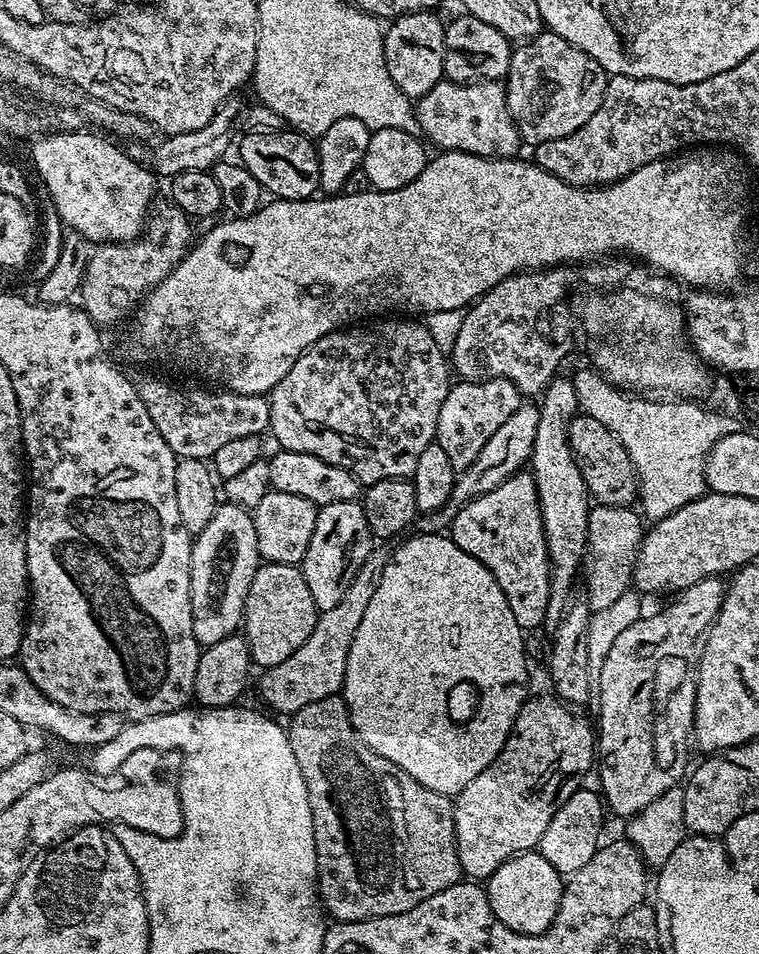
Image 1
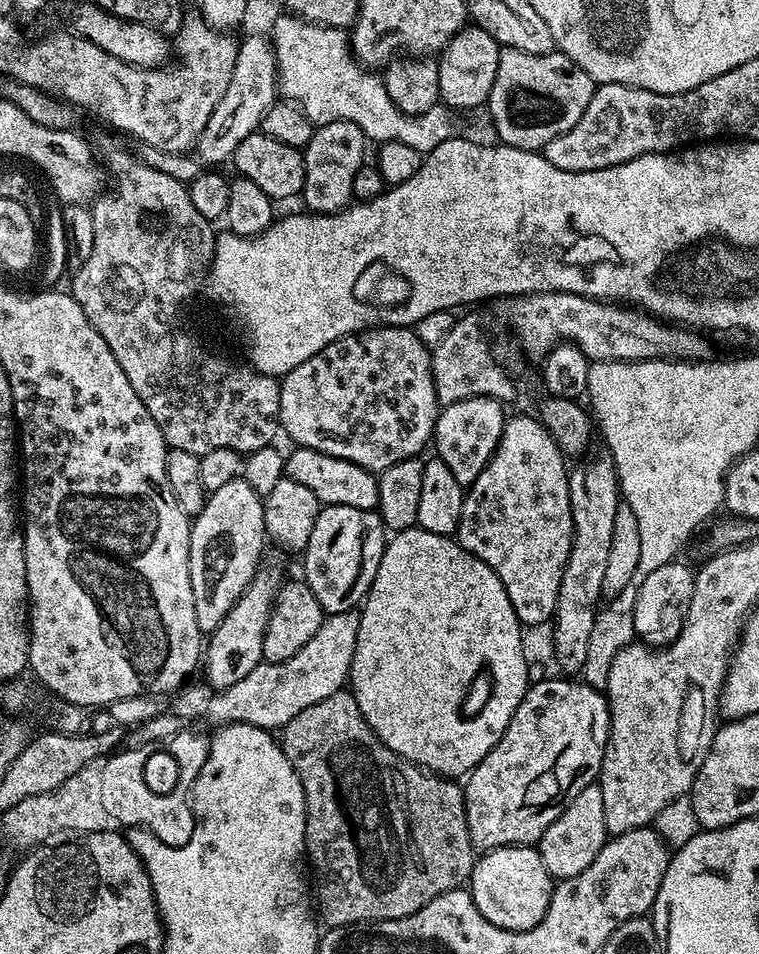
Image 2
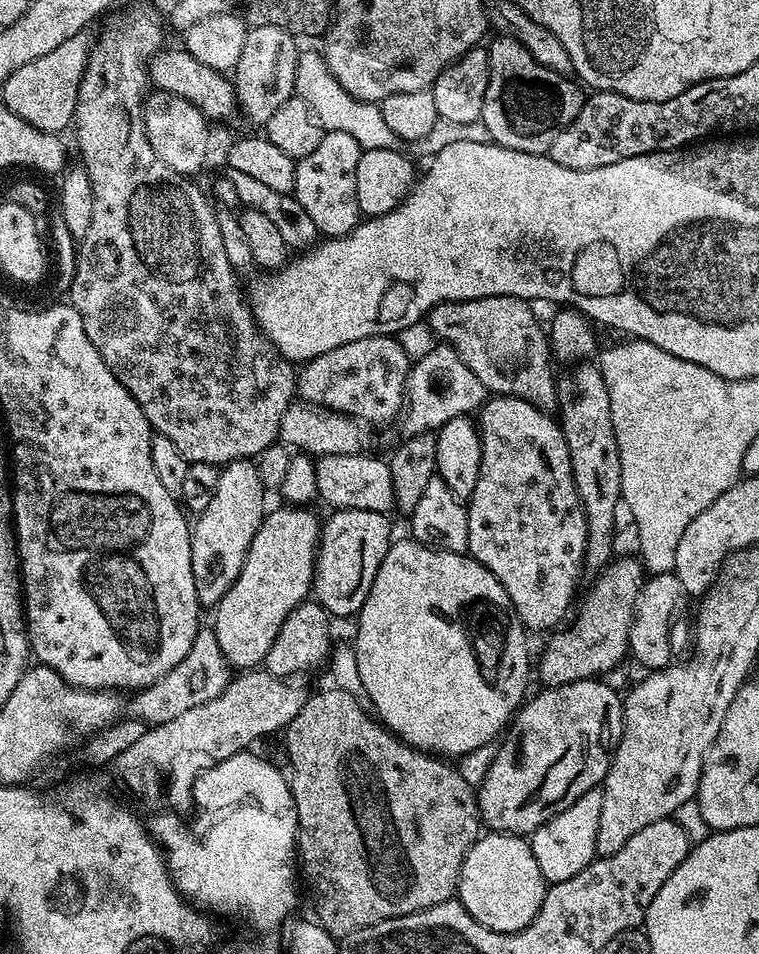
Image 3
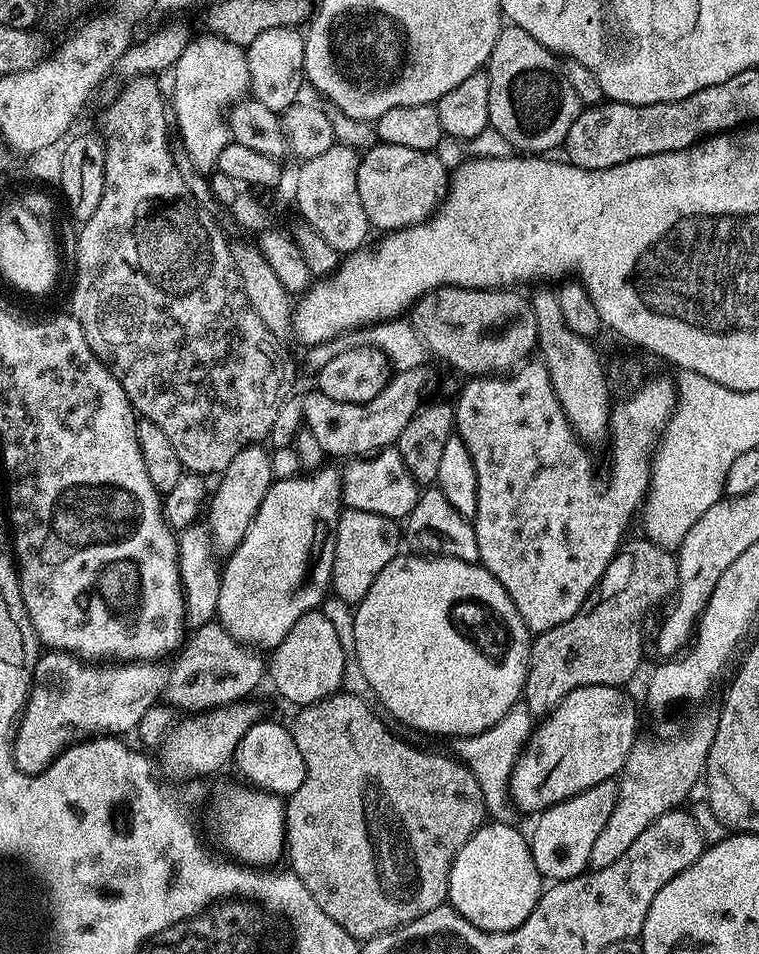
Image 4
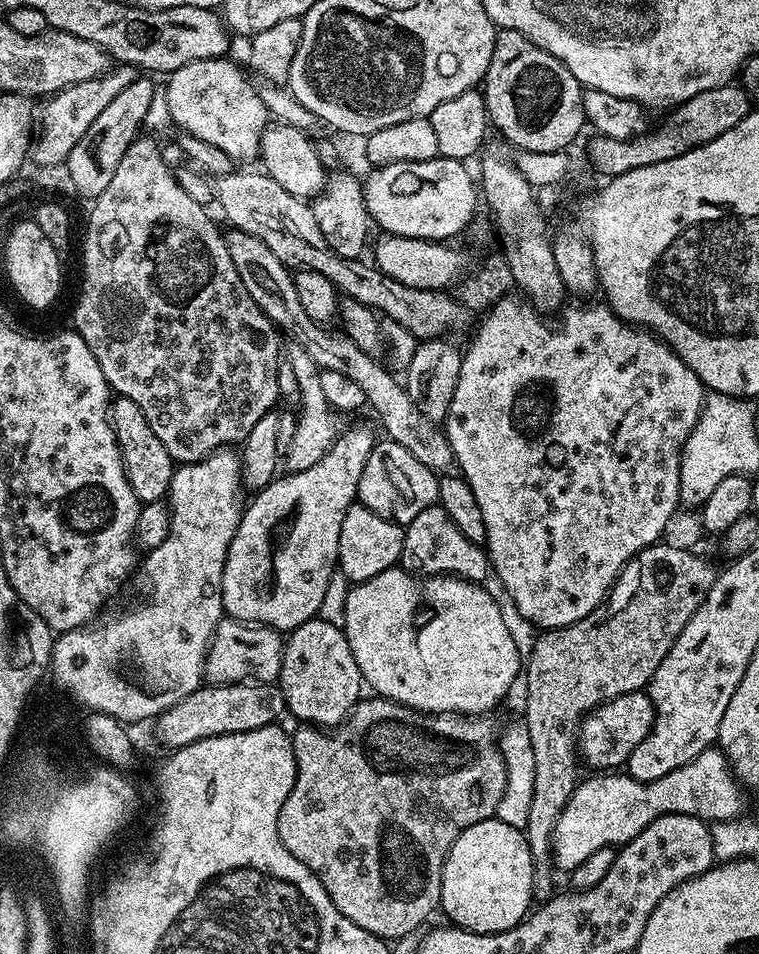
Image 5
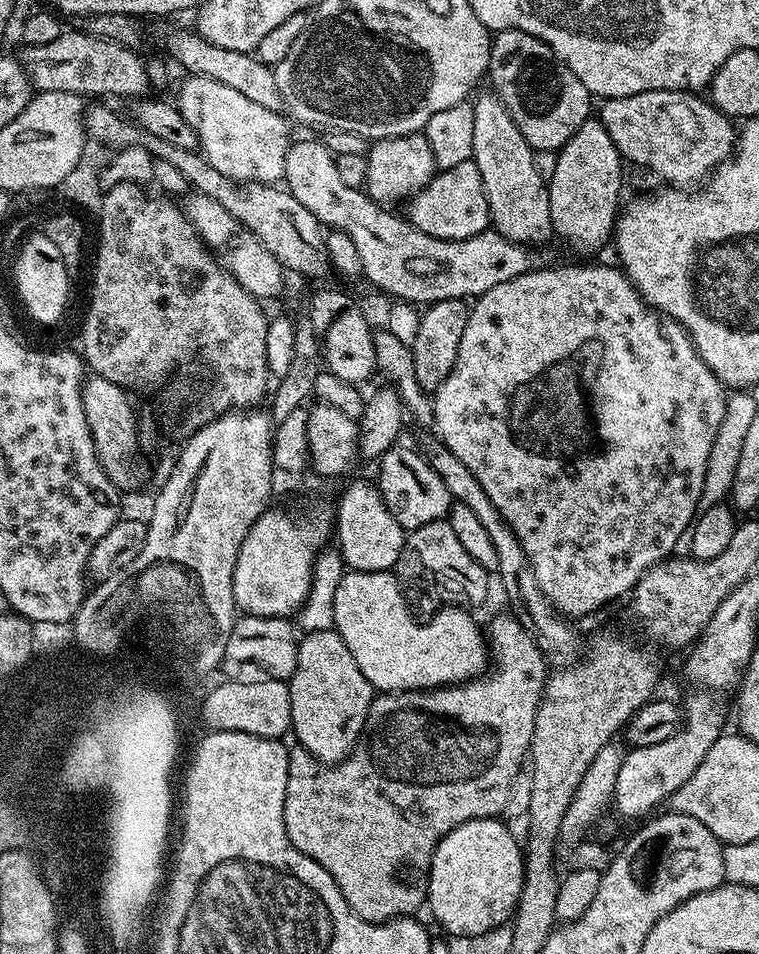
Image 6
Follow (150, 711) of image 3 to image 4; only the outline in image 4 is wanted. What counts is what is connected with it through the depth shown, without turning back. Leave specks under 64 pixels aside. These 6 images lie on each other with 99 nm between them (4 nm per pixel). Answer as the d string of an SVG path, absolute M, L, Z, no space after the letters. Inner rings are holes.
M213 620L210 623L201 624L195 629L196 632L185 639L178 655L175 657L176 669L173 667L170 672L168 687L165 688L163 699L167 701L173 709L192 708L193 713L199 714L213 708L229 703L247 699L250 692L254 691L258 684L263 682L266 676L266 662L255 649L247 645L240 644L234 637L221 626L219 621Z

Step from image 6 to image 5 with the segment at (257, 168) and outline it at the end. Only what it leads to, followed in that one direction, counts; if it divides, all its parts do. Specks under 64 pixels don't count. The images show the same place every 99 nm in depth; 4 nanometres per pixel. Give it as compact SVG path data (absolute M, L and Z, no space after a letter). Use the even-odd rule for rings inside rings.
M199 60L174 70L167 77L168 89L165 92L163 89L162 100L168 103L172 120L183 133L226 150L233 162L255 161L260 154L260 136L270 123L270 115L257 85L244 77L243 67L240 69L230 61Z

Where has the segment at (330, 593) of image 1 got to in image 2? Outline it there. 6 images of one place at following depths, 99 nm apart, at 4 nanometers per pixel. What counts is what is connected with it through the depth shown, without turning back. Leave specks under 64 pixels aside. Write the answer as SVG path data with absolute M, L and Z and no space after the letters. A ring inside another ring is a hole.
M345 504L321 507L310 542L302 553L302 579L310 586L314 598L318 598L325 614L351 612L363 605L374 582L374 574L378 574L378 562L382 562L385 543L386 529L379 512L354 510L354 506Z

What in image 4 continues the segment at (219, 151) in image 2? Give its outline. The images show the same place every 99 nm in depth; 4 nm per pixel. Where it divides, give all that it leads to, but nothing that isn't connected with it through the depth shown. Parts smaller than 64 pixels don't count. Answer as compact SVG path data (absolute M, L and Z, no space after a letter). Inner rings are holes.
M295 27L266 30L262 34L258 34L258 38L254 38L254 42L246 45L246 51L248 53L250 92L255 99L262 102L262 106L270 106L270 110L279 114L301 99L300 87L305 87L306 84L304 78L304 38Z

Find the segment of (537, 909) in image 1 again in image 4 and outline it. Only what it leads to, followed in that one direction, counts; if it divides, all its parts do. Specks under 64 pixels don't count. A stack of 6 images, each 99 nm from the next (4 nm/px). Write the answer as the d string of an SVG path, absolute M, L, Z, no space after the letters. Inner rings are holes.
M485 823L468 839L466 846L458 850L452 863L447 903L484 932L509 932L522 926L540 900L542 877L538 866L534 866L532 845L529 837L525 833L523 836L516 827L515 823Z

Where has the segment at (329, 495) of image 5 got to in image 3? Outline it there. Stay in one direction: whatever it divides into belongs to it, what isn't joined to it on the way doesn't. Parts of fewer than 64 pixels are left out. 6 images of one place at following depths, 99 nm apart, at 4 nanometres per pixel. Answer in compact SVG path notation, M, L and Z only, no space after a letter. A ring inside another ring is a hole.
M279 506L265 515L262 526L258 530L258 534L254 534L254 542L250 542L250 550L246 554L246 562L242 566L242 570L238 574L238 578L234 582L234 586L230 586L230 590L226 590L226 594L214 606L216 612L216 623L214 629L218 640L218 645L221 647L222 654L231 664L231 667L236 670L252 670L257 666L263 665L266 654L270 650L270 646L274 646L274 638L278 638L278 630L282 630L282 622L286 622L286 618L290 614L292 608L296 608L309 599L312 592L312 575L316 569L316 549L320 546L320 529L322 527L321 517L316 517L311 507L308 506Z

